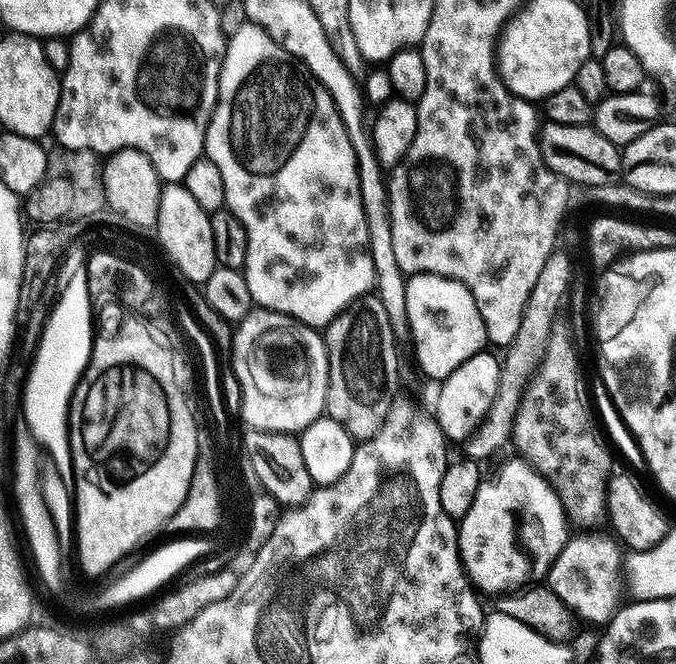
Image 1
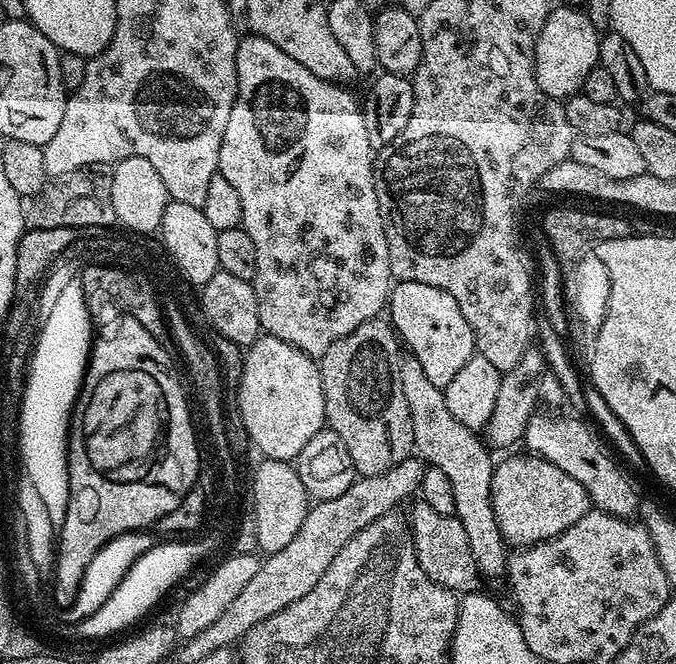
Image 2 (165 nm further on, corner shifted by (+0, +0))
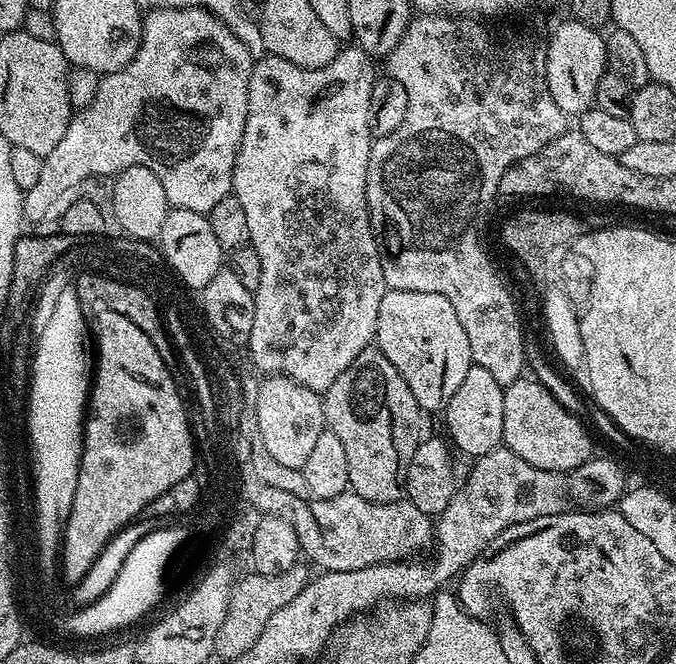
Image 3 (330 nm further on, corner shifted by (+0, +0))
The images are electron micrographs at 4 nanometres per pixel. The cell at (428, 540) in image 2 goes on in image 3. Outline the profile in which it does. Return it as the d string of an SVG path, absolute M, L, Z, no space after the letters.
M349 490L334 498L313 498L312 506L312 514L322 514L320 518L330 516L326 528L332 526L332 530L318 530L318 522L310 518L306 524L300 524L295 541L299 551L303 555L305 552L317 564L317 569L325 572L362 570L366 566L389 564L392 560L409 561L427 553L434 544L433 521L406 498L389 504L375 504Z

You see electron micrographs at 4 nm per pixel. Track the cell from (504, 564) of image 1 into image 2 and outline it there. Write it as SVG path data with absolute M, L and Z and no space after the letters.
M523 454L508 456L493 470L492 508L505 541L512 546L527 546L543 540L552 540L570 530L578 518L590 510L586 490L570 474L558 470L541 456Z

